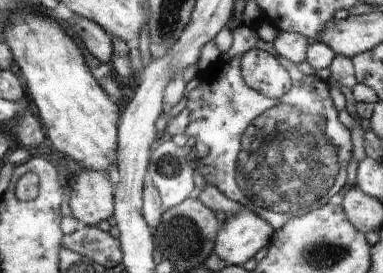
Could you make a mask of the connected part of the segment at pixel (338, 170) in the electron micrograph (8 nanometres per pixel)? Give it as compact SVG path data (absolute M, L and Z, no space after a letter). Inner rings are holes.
M237 22L232 27L232 36L233 44L231 48L224 53L220 53L220 56L208 66L205 70L198 72L197 76L200 76L200 84L196 86L188 94L187 108L190 110L189 114L189 124L185 128L184 134L189 137L189 148L196 150L196 164L198 165L198 172L204 176L207 184L214 185L226 198L230 200L239 202L245 208L249 208L252 212L258 214L258 216L263 217L269 224L274 228L274 230L280 230L290 218L294 216L304 216L304 214L312 212L317 208L320 208L324 203L328 203L328 200L334 194L340 193L347 186L346 184L346 168L348 163L352 160L352 142L351 142L351 131L342 123L342 118L339 118L339 112L330 96L329 86L325 83L324 74L315 74L315 75L306 75L304 72L300 71L300 68L286 60L283 56L278 54L278 51L275 49L273 43L267 43L262 41L258 37L256 29ZM252 49L262 49L269 51L270 54L273 54L278 60L279 64L282 64L286 70L288 70L291 84L290 90L282 96L282 98L271 99L261 95L256 92L254 89L250 88L244 78L242 78L242 72L240 72L240 65L242 62L242 56ZM206 146L206 156L197 156L197 153L200 152L198 148L204 148Z

